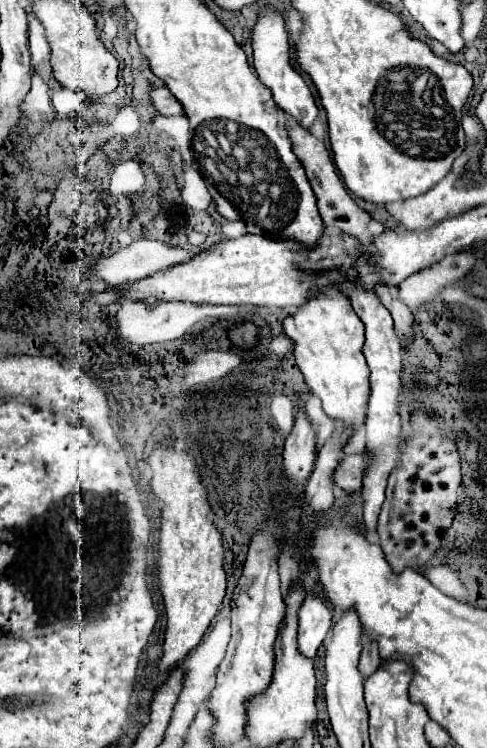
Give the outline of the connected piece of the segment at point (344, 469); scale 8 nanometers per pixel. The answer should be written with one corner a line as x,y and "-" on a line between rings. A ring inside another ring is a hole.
366,452
354,454
354,456
344,456
344,460
340,462
340,466
334,474
334,482
342,490
352,492
356,488
362,488
364,474
366,474

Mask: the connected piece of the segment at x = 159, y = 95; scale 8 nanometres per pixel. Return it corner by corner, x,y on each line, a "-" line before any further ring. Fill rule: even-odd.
152,88
150,90
150,102
162,116
176,116
184,114
180,102
170,94
168,88

